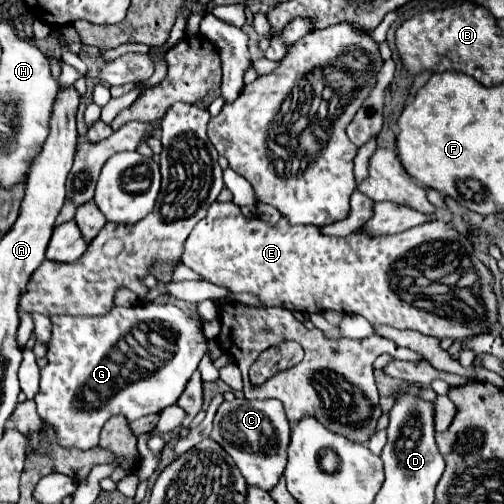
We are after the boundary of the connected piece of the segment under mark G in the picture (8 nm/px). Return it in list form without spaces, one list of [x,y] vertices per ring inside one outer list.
[[[152,302],[148,306],[130,308],[114,306],[104,316],[56,316],[50,320],[52,342],[46,354],[48,364],[40,368],[40,390],[34,396],[34,402],[40,418],[54,428],[56,440],[64,448],[88,450],[98,446],[98,434],[112,416],[122,414],[132,422],[148,414],[160,414],[164,408],[176,404],[206,350],[200,324],[174,304]]]

